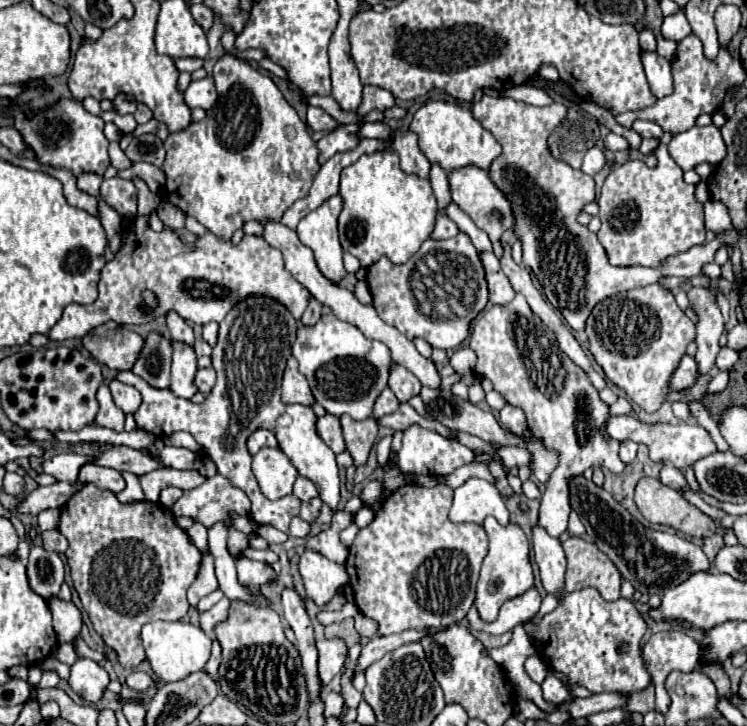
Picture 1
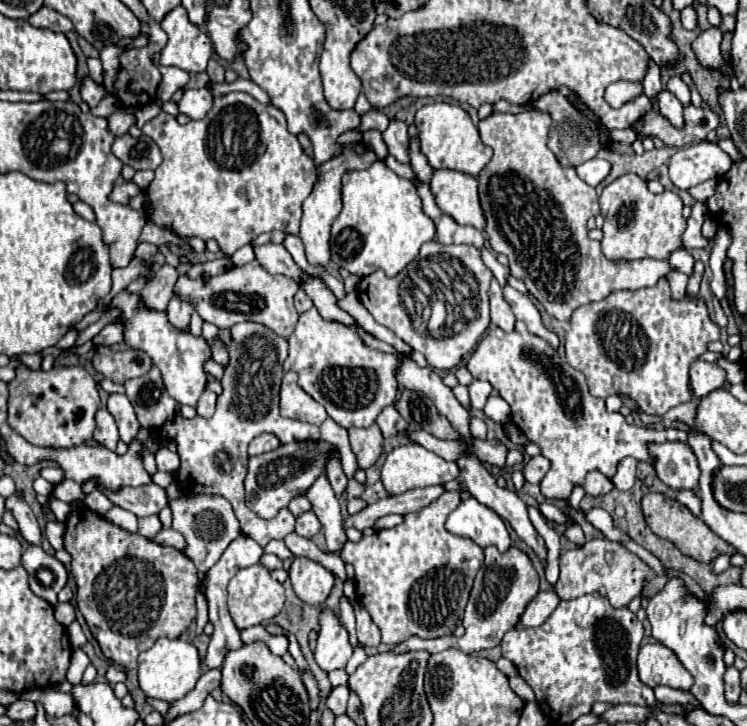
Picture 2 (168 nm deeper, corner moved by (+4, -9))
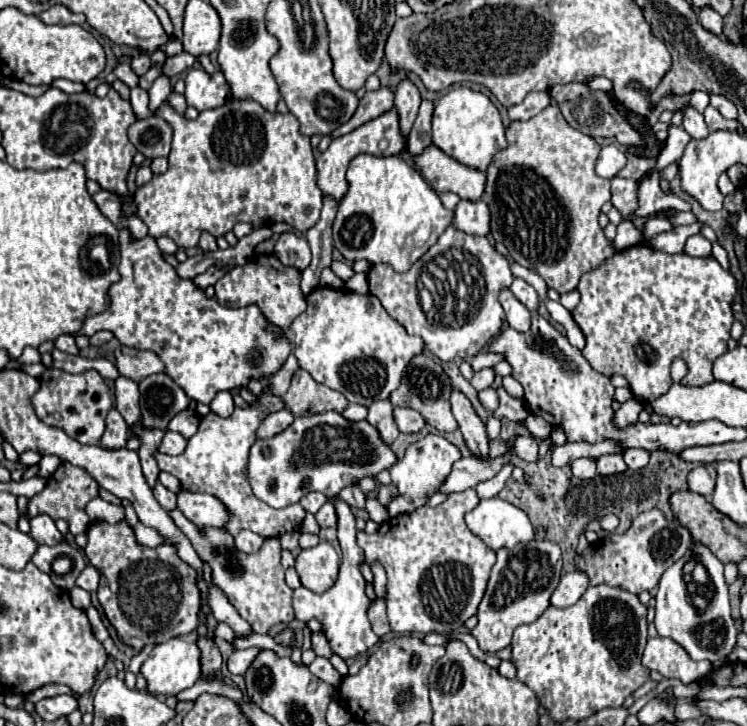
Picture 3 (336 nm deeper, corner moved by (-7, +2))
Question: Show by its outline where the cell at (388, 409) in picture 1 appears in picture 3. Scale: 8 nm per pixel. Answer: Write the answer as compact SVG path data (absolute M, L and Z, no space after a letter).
M393 408L393 416L395 416L395 424L399 426L401 432L419 432L425 426L423 416L413 410L413 408Z

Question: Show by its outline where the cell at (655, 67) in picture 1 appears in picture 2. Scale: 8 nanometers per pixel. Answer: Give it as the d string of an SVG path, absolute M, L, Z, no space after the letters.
M662 91L658 95L658 103L660 103L660 113L674 125L674 127L684 127L684 117L682 117L682 103L676 99L674 93L670 91Z

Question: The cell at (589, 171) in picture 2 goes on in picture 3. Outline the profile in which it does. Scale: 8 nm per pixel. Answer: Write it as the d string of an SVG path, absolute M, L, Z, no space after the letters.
M613 144L603 146L597 158L597 174L603 178L613 178L625 166L625 162L627 162L625 152L621 152L617 146Z

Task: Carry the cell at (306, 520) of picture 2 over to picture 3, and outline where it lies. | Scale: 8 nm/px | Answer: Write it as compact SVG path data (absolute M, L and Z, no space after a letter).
M327 500L321 508L319 508L319 512L315 514L315 520L317 520L317 524L321 526L321 528L327 528L327 526L337 526L337 516L335 516L335 508L333 508L333 504Z

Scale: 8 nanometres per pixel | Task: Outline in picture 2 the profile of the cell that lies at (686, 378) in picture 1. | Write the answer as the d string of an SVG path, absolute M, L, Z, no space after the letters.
M696 361L690 367L690 387L696 397L704 397L714 389L722 389L726 383L726 371L716 363Z

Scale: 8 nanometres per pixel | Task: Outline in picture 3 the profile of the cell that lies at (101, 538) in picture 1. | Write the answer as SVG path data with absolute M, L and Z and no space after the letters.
M95 520L87 528L85 554L91 566L95 566L97 572L101 574L97 598L101 602L107 620L117 630L123 644L139 652L147 644L159 644L163 640L169 640L171 636L187 636L195 632L201 614L201 590L197 586L197 570L179 558L175 544L145 548L137 542L133 528L125 520L117 524Z

